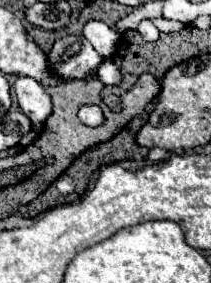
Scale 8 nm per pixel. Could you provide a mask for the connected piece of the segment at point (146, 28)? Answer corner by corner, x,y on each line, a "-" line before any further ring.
141,21
139,27
137,27
137,31
141,33
141,37
145,41
157,41
159,39
159,29
151,21

